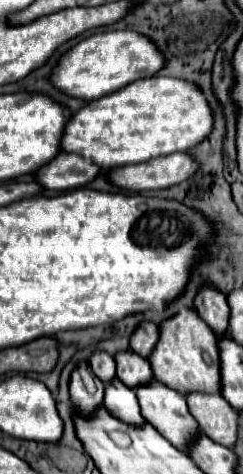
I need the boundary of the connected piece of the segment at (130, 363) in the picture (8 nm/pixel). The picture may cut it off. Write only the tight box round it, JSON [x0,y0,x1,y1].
[114,350,152,388]

